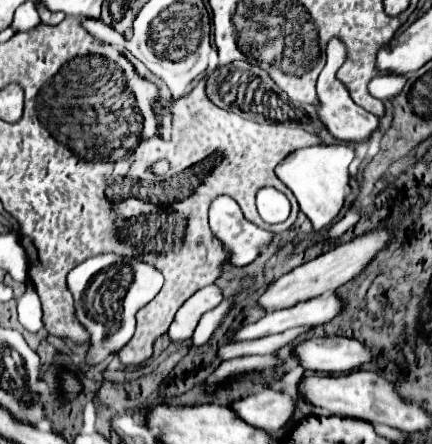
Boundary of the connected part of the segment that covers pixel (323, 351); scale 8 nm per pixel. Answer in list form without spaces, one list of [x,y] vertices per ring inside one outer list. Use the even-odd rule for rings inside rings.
[[[314,337],[298,343],[294,357],[308,371],[348,373],[370,361],[370,351],[356,339]]]

